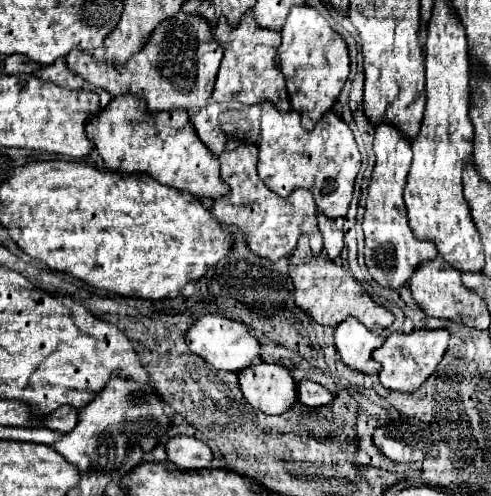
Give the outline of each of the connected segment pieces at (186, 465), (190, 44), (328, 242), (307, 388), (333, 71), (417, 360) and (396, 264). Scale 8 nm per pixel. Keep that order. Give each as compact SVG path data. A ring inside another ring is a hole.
M193 436L169 438L165 448L169 460L181 470L201 470L213 462L211 448Z
M179 10L169 22L163 22L153 30L145 48L141 48L125 66L109 66L107 62L93 62L83 50L71 50L65 62L71 72L81 74L95 86L105 88L111 96L137 94L145 98L149 112L159 110L201 110L211 92L219 70L223 50L217 40L213 40L213 26L209 26L199 14L185 14Z
M319 214L317 222L319 222L319 230L323 234L325 254L327 254L327 258L335 260L343 250L343 232L337 228L335 220L333 218L325 218L325 214Z
M301 380L297 384L297 390L299 390L299 402L305 406L311 406L311 408L319 408L319 406L325 406L335 400L333 392L329 392L325 386L321 386L313 380Z
M309 4L293 6L281 30L283 42L277 48L277 66L287 80L291 106L301 112L301 124L313 128L325 110L337 100L349 76L349 50L345 40L329 26L327 18Z
M413 330L411 334L391 334L381 348L373 350L373 358L381 364L379 380L385 388L399 390L399 392L415 392L437 368L439 360L443 358L449 342L449 330Z
M379 122L375 128L375 144L373 144L377 164L369 182L369 196L363 218L365 232L365 264L369 266L371 278L385 288L399 288L409 282L413 270L427 260L437 256L437 246L433 242L425 242L415 238L413 230L409 230L409 218L403 204L403 186L411 166L411 150L409 136L401 134L397 126L389 126L387 122Z

